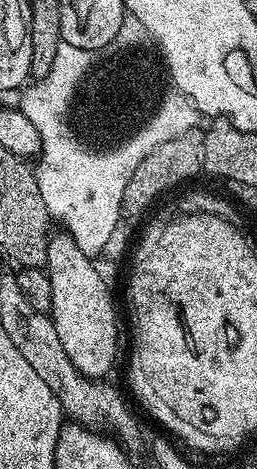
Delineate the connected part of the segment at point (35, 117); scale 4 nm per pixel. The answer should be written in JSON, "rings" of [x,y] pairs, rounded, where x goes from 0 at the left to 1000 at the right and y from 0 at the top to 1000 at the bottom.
{"rings":[[[237,90],[195,158],[152,164],[125,175],[140,179],[113,177],[89,190],[93,207],[70,215],[70,228],[86,243],[101,243],[101,252],[117,252],[132,277],[148,277],[156,358],[148,350],[140,386],[148,405],[163,405],[163,431],[179,431],[191,461],[245,493],[276,499],[288,516],[304,516],[304,533],[319,533],[319,542],[366,550],[397,525],[412,525],[444,482],[475,473],[475,414],[521,362],[475,358],[475,320],[420,320],[420,307],[389,307],[389,292],[412,286],[412,264],[358,277],[362,303],[350,318],[311,307],[307,294],[265,267],[280,211],[358,126],[335,107],[292,104]]]}

